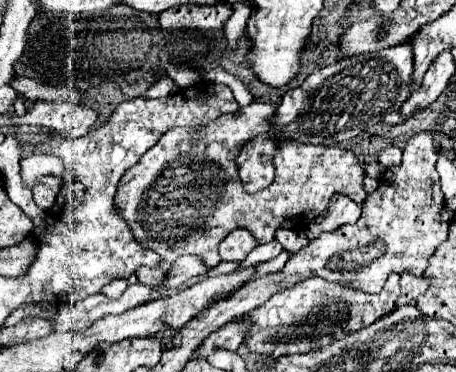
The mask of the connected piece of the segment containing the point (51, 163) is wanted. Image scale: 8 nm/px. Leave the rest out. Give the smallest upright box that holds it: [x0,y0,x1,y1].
[22,156,66,188]

